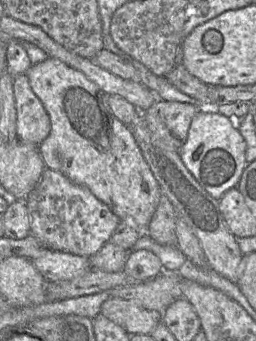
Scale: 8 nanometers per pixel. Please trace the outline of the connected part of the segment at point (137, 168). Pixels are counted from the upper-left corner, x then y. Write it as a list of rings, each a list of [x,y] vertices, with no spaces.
[[[48,57],[25,73],[51,122],[48,137],[38,145],[45,166],[89,189],[120,219],[147,233],[162,191],[131,129],[110,111],[105,94],[82,72]]]

